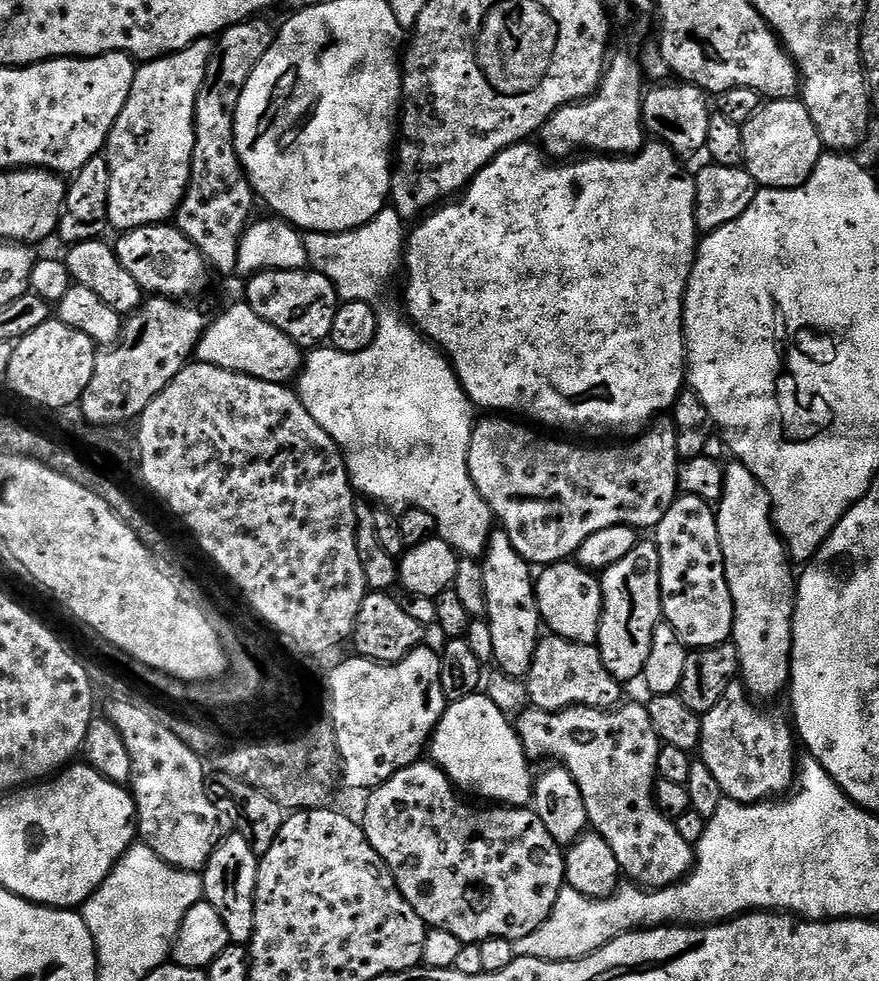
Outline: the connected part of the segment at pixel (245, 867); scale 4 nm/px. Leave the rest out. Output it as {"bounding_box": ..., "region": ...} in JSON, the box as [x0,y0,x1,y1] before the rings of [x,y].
{"bounding_box":[202,834,258,945],"region":[[[238,834],[225,835],[214,850],[214,854],[210,854],[208,864],[202,873],[202,879],[204,881],[204,899],[210,906],[214,906],[214,910],[218,910],[218,918],[222,918],[222,922],[226,922],[229,941],[234,944],[251,945],[252,935],[256,929],[254,926],[254,902],[256,901],[256,883],[258,882],[258,858],[254,854],[254,850],[250,850],[250,842],[246,842],[246,838],[242,838]]]}

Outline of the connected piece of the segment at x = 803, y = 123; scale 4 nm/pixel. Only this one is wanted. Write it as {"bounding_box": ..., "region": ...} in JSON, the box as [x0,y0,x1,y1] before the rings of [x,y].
{"bounding_box":[742,98,825,189],"region":[[[796,98],[765,103],[742,127],[743,167],[761,189],[800,188],[808,181],[825,151],[814,118],[810,118],[806,106]]]}

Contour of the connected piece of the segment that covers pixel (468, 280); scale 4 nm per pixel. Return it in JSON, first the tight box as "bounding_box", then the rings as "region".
{"bounding_box":[406,142,698,434],"region":[[[525,142],[502,150],[468,183],[459,198],[437,207],[413,227],[417,227],[413,232],[411,229],[406,240],[407,315],[447,356],[460,385],[477,409],[488,408],[484,410],[492,414],[529,416],[524,418],[552,428],[621,428],[632,432],[628,434],[639,434],[657,418],[671,413],[686,388],[684,295],[698,247],[696,181],[684,173],[681,157],[659,142],[645,143],[641,152],[627,158],[580,158],[575,162],[549,162],[545,153],[533,144]]]}

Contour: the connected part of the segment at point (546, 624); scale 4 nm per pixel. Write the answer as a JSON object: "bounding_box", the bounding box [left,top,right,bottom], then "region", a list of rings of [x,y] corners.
{"bounding_box":[535,562,604,644],"region":[[[575,562],[549,564],[535,577],[536,601],[543,627],[551,635],[561,636],[570,642],[596,644],[602,622],[604,599],[600,581],[586,568]]]}

